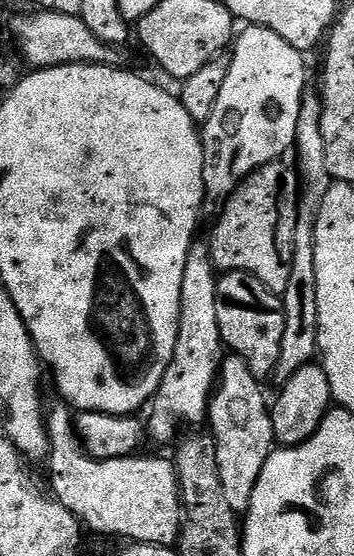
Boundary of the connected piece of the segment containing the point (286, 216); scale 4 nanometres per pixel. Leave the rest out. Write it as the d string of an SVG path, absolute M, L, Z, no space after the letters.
M278 159L246 177L224 202L221 218L213 229L213 238L207 241L214 270L250 273L278 295L284 295L287 282L291 279L299 200L299 174L296 168L289 166L288 169L285 163Z

